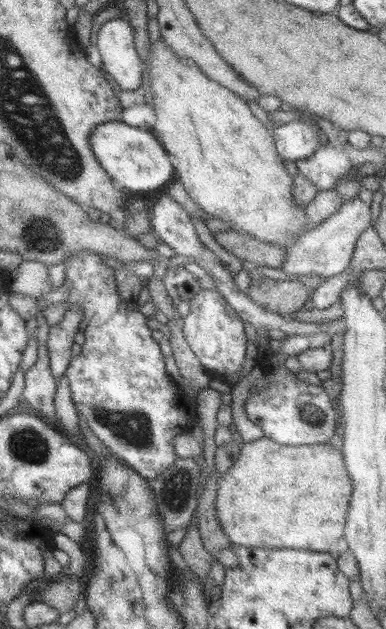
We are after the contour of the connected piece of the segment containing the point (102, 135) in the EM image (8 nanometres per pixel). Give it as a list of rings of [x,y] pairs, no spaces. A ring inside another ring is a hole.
[[[121,121],[107,122],[96,125],[89,135],[89,142],[106,173],[130,194],[143,195],[146,191],[156,191],[162,185],[170,184],[172,175],[176,174],[173,158],[152,130],[132,127]]]

